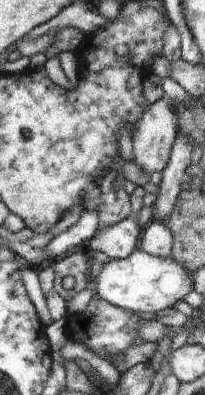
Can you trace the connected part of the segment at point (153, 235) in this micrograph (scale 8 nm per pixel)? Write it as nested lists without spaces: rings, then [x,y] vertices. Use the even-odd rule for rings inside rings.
[[[152,219],[142,230],[142,252],[157,258],[172,258],[174,236],[167,226]]]

